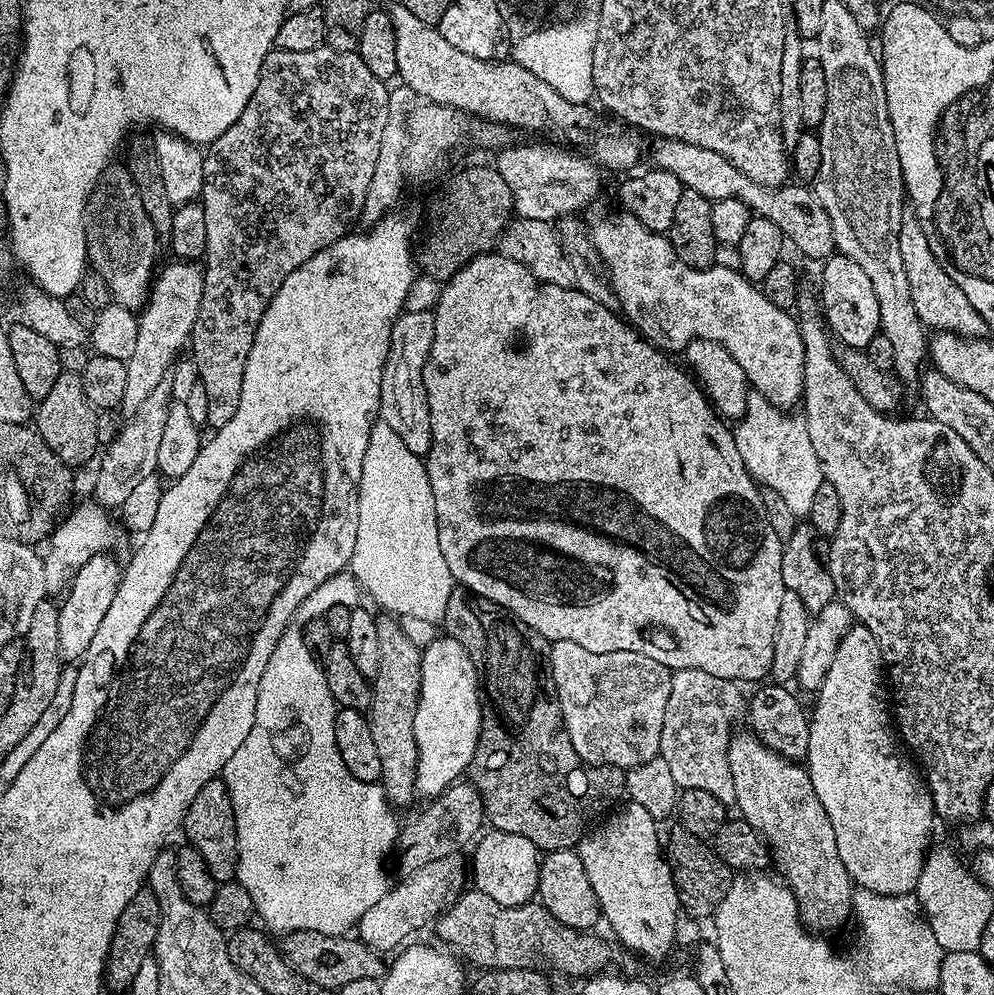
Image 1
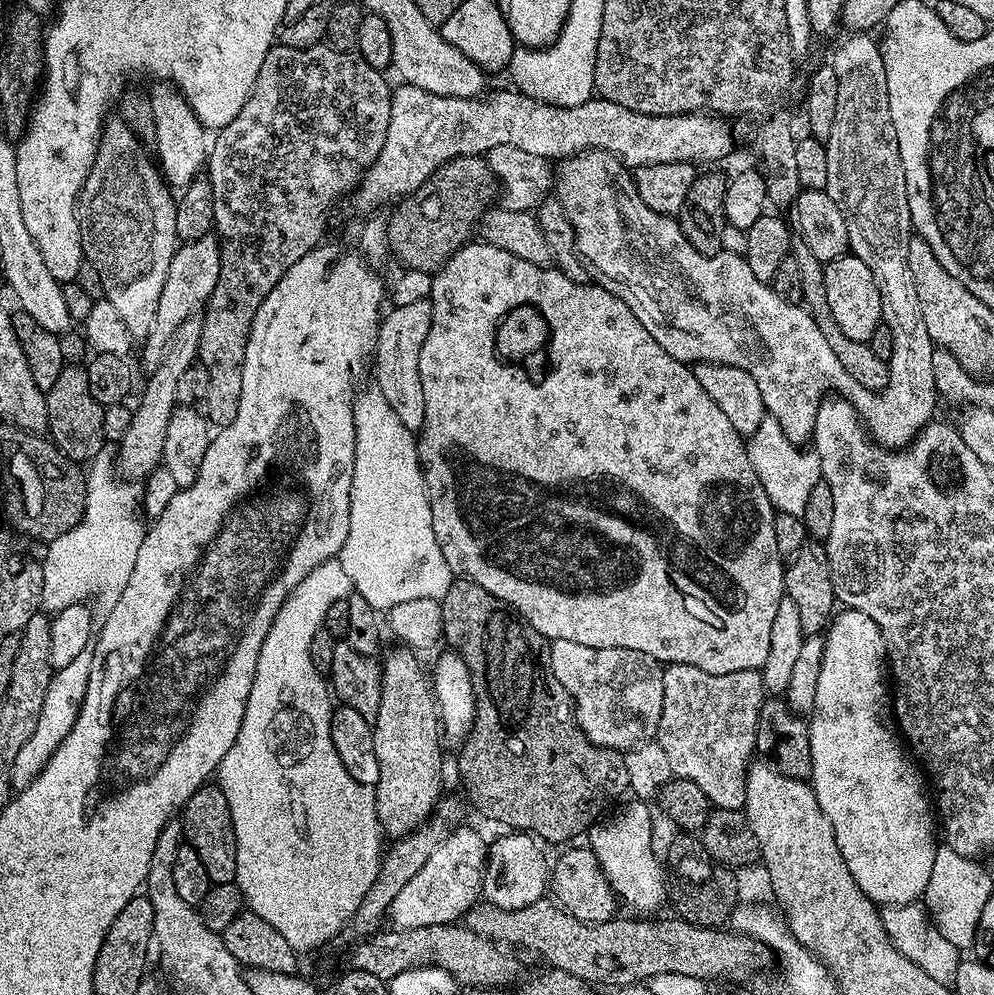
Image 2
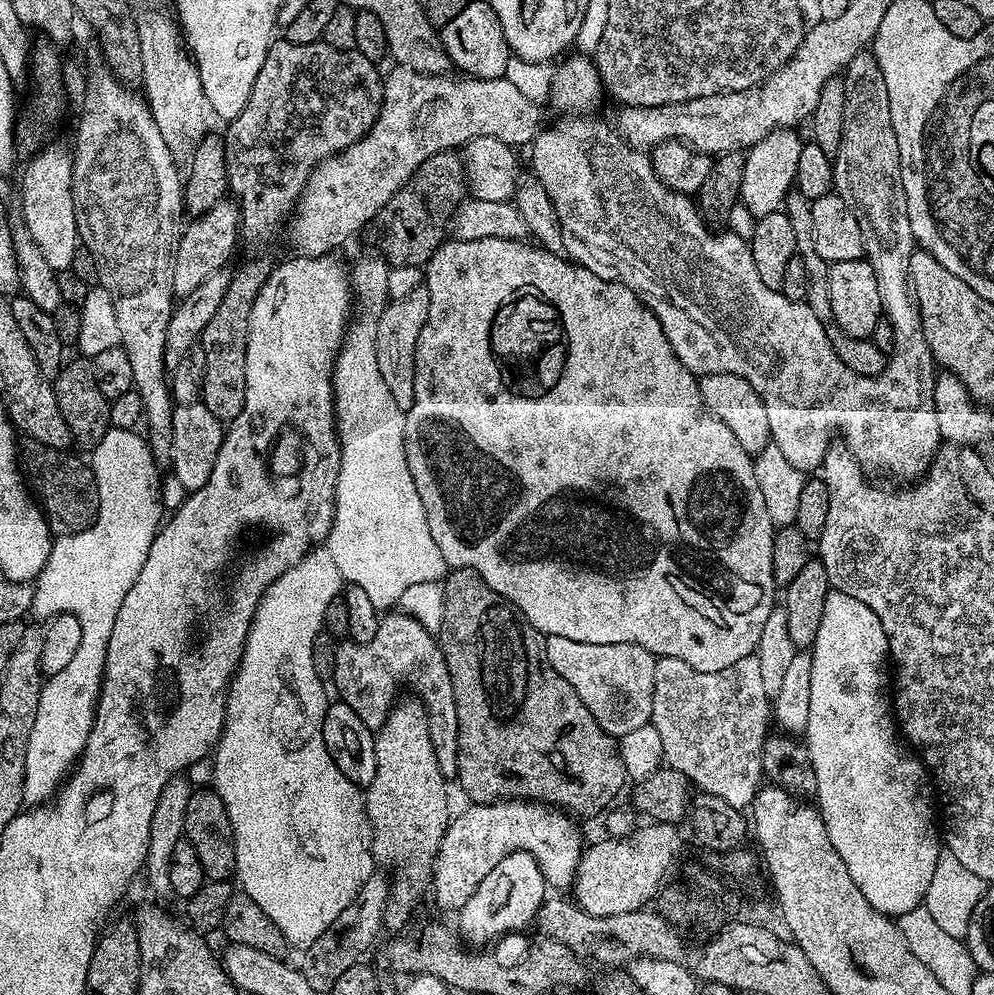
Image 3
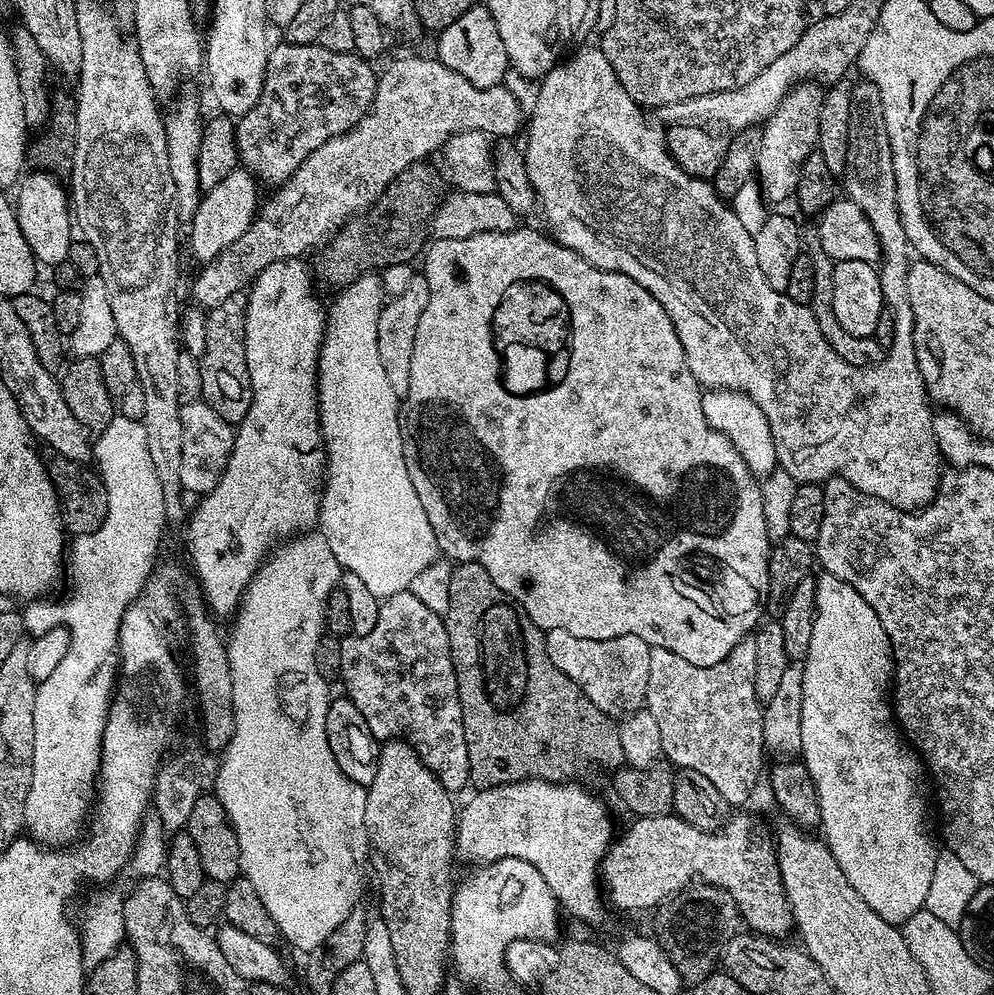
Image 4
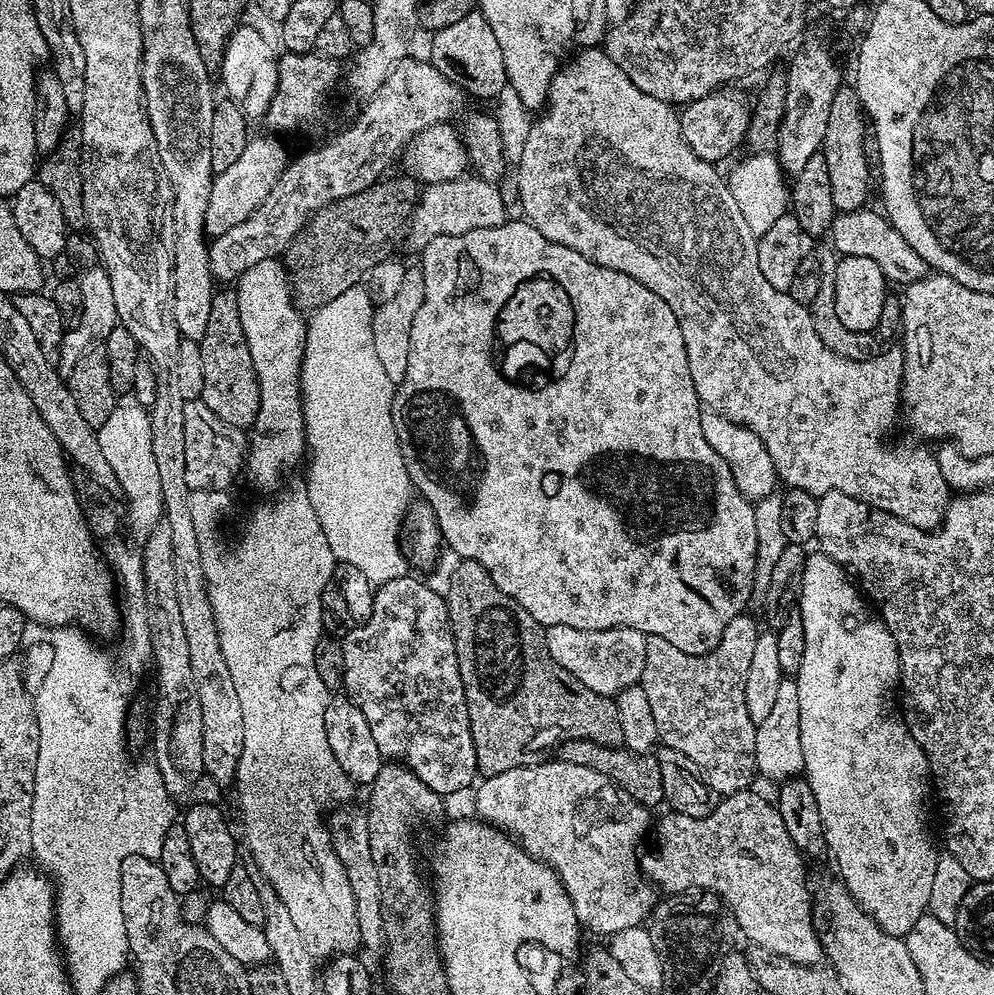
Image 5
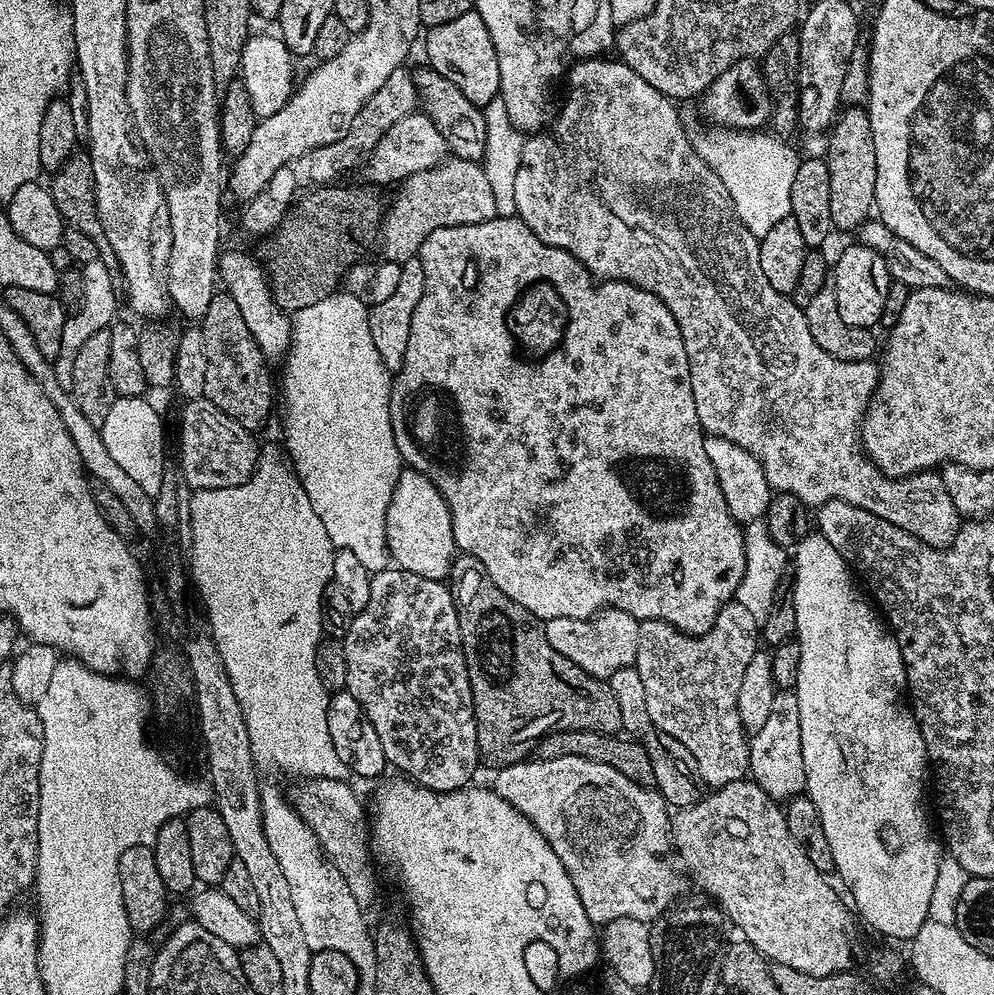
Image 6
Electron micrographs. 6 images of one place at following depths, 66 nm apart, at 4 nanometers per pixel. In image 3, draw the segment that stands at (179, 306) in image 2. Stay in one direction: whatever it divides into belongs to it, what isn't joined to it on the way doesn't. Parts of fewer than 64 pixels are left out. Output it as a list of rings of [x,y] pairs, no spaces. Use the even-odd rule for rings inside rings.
[[[225,198],[220,200],[214,207],[212,207],[210,210],[206,210],[206,214],[202,214],[196,219],[193,219],[191,221],[192,225],[185,227],[183,231],[181,231],[180,234],[180,240],[176,244],[176,253],[174,254],[174,262],[172,263],[172,290],[173,293],[177,297],[183,298],[186,296],[189,296],[191,292],[194,290],[198,290],[198,286],[202,286],[202,282],[206,282],[206,278],[210,278],[210,274],[214,274],[215,272],[221,271],[225,267],[224,263],[227,262],[228,259],[232,256],[232,251],[236,248],[236,240],[238,244],[238,237],[240,236],[240,210],[239,207],[231,199]]]

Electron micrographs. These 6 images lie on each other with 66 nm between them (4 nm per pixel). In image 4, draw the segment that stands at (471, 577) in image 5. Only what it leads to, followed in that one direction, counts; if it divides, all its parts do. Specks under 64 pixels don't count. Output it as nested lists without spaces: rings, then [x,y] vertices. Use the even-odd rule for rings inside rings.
[[[457,563],[456,568],[448,576],[448,609],[443,609],[442,619],[446,626],[446,634],[450,638],[450,654],[454,662],[454,674],[458,678],[458,698],[462,706],[462,726],[466,730],[466,754],[470,754],[470,784],[473,789],[493,788],[499,784],[509,784],[519,780],[554,780],[557,782],[572,782],[577,778],[584,778],[591,768],[608,768],[615,770],[625,763],[622,752],[622,743],[619,738],[619,727],[613,717],[608,716],[554,662],[550,662],[550,654],[546,654],[546,642],[544,641],[545,629],[539,628],[527,616],[521,612],[517,605],[513,604],[508,596],[498,586],[494,586],[494,578],[482,570],[477,564]]]

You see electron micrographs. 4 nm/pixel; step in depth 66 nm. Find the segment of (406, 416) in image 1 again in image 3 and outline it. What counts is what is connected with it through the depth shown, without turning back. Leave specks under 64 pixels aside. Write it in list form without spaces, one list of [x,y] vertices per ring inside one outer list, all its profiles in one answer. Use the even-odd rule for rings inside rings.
[[[422,286],[406,294],[406,298],[388,303],[378,318],[378,371],[382,373],[394,402],[398,402],[398,406],[405,410],[414,402],[414,354],[418,346],[418,334],[422,334],[422,326],[426,326],[426,314],[430,314],[430,294],[427,287]]]

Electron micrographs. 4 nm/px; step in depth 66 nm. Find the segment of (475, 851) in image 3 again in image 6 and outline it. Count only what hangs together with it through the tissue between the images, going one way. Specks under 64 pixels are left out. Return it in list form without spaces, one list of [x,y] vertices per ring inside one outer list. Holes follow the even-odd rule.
[[[573,756],[550,758],[549,760],[522,758],[517,764],[508,764],[499,769],[495,775],[495,792],[503,800],[515,806],[519,812],[526,814],[526,818],[530,818],[530,822],[542,834],[542,838],[546,838],[546,842],[552,847],[554,854],[558,854],[562,866],[566,866],[566,874],[570,874],[570,882],[574,882],[574,890],[578,890],[578,898],[582,898],[582,910],[586,910],[586,918],[590,918],[593,924],[597,926],[603,926],[614,922],[614,918],[638,918],[645,922],[651,922],[660,917],[665,909],[665,904],[668,904],[672,900],[672,896],[676,895],[680,883],[677,881],[676,876],[669,872],[669,868],[665,868],[661,864],[659,857],[660,853],[663,852],[663,848],[672,843],[670,805],[660,797],[659,792],[652,788],[643,788],[638,782],[626,778],[626,774],[618,774],[618,770],[614,770],[614,766],[606,766],[602,762],[594,762],[590,758],[574,758]]]

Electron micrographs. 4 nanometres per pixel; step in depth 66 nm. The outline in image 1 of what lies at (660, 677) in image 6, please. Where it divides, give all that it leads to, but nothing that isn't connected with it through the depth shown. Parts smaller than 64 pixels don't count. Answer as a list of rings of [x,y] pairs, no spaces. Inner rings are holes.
[[[677,668],[672,672],[666,718],[662,718],[662,742],[659,757],[670,766],[671,777],[680,790],[693,788],[714,794],[726,806],[735,805],[734,774],[731,773],[728,747],[734,735],[736,719],[746,712],[746,692],[739,683],[714,678],[706,670]]]

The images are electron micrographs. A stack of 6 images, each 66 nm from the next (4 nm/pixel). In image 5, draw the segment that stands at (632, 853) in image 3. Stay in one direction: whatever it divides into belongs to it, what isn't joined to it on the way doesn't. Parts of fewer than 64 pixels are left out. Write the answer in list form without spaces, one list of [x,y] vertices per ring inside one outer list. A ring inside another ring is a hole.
[[[745,790],[742,792],[730,792],[723,797],[724,800],[713,807],[710,814],[706,814],[702,818],[690,818],[686,814],[678,814],[671,810],[665,811],[665,816],[660,821],[655,821],[654,835],[651,837],[650,843],[647,845],[646,851],[639,857],[638,863],[640,865],[641,872],[648,869],[648,872],[652,873],[652,876],[656,877],[656,880],[660,880],[664,887],[668,888],[684,888],[688,883],[704,885],[716,888],[716,891],[723,892],[728,901],[732,902],[732,917],[738,918],[739,923],[736,926],[737,929],[749,940],[750,943],[756,944],[755,946],[762,952],[773,952],[778,954],[782,958],[790,958],[790,962],[798,962],[799,964],[810,964],[813,966],[819,965],[821,961],[825,959],[826,953],[822,943],[821,933],[816,932],[817,921],[814,919],[814,896],[810,891],[808,893],[808,872],[804,869],[804,863],[806,863],[805,857],[794,846],[794,842],[790,838],[790,834],[786,834],[786,826],[782,823],[782,814],[778,814],[775,803],[771,799],[768,800],[764,796],[759,796],[758,793],[752,792],[753,790]]]

